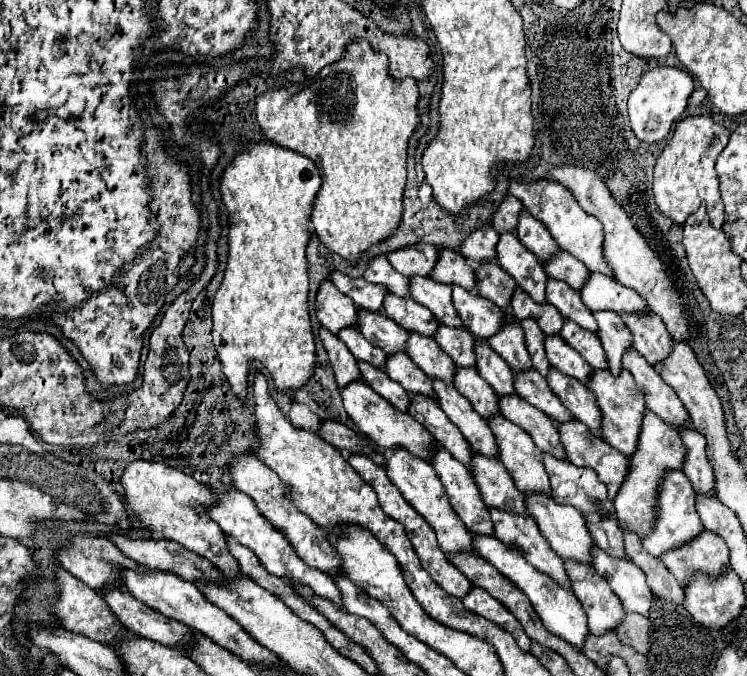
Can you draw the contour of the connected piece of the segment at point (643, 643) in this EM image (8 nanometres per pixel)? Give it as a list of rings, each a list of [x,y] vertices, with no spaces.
[[[627,613],[625,621],[617,629],[617,637],[621,643],[633,647],[637,653],[647,655],[647,651],[649,651],[649,621],[643,615]]]

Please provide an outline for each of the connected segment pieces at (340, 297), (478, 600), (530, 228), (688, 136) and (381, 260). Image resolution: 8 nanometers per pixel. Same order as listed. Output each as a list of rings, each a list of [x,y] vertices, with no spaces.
[[[325,281],[317,293],[317,317],[325,329],[337,335],[345,327],[357,327],[357,307],[331,281]]]
[[[473,587],[473,589],[469,591],[469,595],[463,599],[463,605],[465,605],[465,609],[469,609],[471,613],[477,613],[477,615],[493,621],[495,625],[499,625],[501,629],[505,629],[507,633],[511,633],[513,639],[517,641],[517,645],[519,645],[525,653],[529,653],[529,649],[531,649],[531,639],[525,635],[521,623],[519,623],[497,599],[493,599],[489,593],[485,593],[485,591],[479,589],[479,587]]]
[[[521,213],[519,217],[519,225],[517,225],[517,239],[531,251],[535,253],[535,257],[545,263],[549,261],[549,257],[553,257],[559,247],[555,245],[553,237],[549,237],[545,225],[537,223],[535,217],[529,217],[529,213]]]
[[[709,115],[687,117],[675,125],[673,137],[657,157],[653,193],[661,213],[675,223],[683,223],[701,203],[707,205],[707,215],[715,229],[723,225],[723,201],[719,193],[719,179],[715,173],[715,161],[729,141],[729,129],[715,123]]]
[[[385,255],[375,257],[367,271],[365,271],[365,281],[369,283],[379,283],[383,287],[387,287],[389,293],[397,295],[397,297],[407,297],[409,295],[409,277],[401,277],[401,273],[397,273]]]

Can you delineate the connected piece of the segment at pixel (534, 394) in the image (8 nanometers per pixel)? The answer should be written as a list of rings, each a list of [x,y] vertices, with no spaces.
[[[535,369],[515,373],[515,389],[517,389],[519,397],[523,397],[533,407],[541,409],[553,421],[567,423],[567,421],[575,419],[569,413],[569,409],[553,395],[553,391],[547,385],[547,379],[541,373],[537,373]]]

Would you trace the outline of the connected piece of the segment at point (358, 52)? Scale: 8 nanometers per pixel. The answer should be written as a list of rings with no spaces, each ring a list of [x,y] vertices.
[[[355,41],[349,45],[345,57],[317,73],[309,87],[273,89],[255,99],[257,123],[265,139],[309,157],[321,171],[325,191],[321,189],[317,195],[311,223],[319,241],[349,263],[357,263],[371,245],[391,237],[401,223],[407,147],[419,125],[417,101],[417,83],[413,79],[393,81],[387,73],[385,57],[381,57],[381,53],[373,53],[369,41]]]

